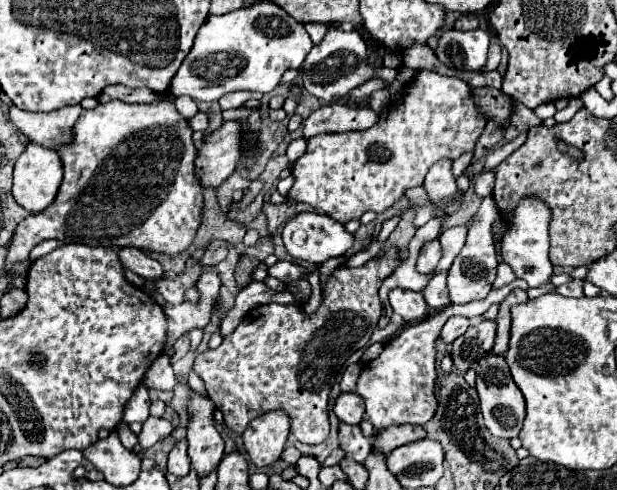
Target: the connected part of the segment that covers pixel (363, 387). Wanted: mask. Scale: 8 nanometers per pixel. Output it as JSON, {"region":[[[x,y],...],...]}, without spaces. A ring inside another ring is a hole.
{"region":[[[516,279],[509,285],[500,289],[492,288],[488,296],[481,301],[473,301],[473,303],[465,303],[465,305],[455,305],[451,303],[449,307],[445,307],[441,313],[437,313],[435,317],[429,317],[425,321],[413,323],[409,327],[405,327],[401,333],[397,333],[381,351],[381,355],[377,359],[373,359],[359,375],[357,379],[357,393],[365,399],[365,407],[367,407],[367,419],[373,423],[375,429],[385,429],[391,425],[423,425],[425,421],[429,421],[437,409],[437,399],[433,395],[433,387],[435,387],[435,379],[437,379],[437,365],[435,365],[435,341],[439,337],[439,331],[443,327],[443,323],[451,317],[451,315],[463,315],[463,317],[479,317],[481,313],[485,313],[493,304],[499,304],[505,297],[515,288],[523,290],[528,289],[525,280]]]}

